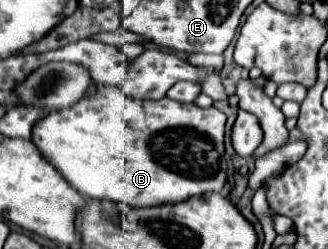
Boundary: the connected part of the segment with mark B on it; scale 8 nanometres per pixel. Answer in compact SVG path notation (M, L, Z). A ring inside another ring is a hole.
M104 86L92 100L80 100L56 116L48 116L48 120L40 120L32 142L40 146L42 156L88 198L122 202L132 208L150 208L180 204L192 196L222 192L226 188L228 164L224 158L224 124L226 116L214 106L200 108L170 98L134 100L120 92L118 86Z

